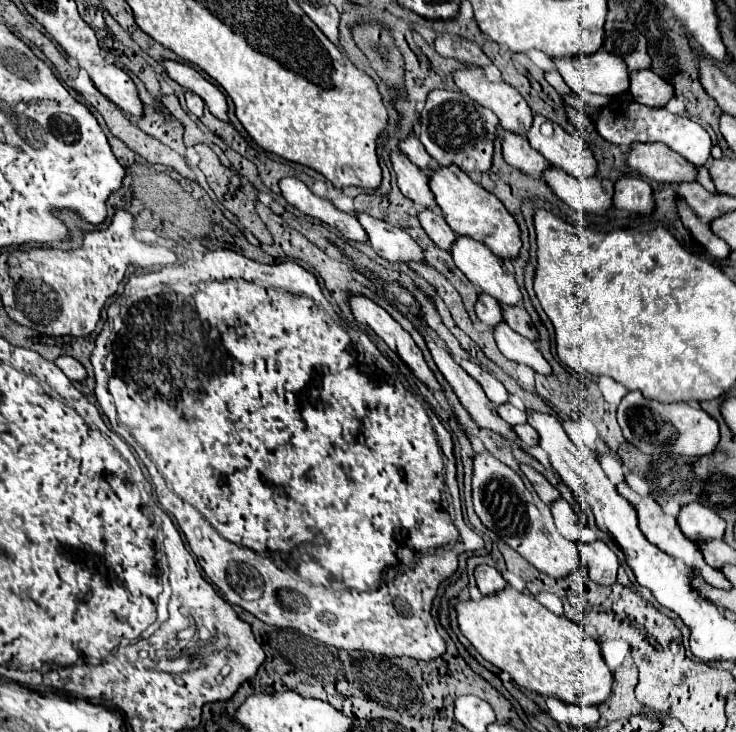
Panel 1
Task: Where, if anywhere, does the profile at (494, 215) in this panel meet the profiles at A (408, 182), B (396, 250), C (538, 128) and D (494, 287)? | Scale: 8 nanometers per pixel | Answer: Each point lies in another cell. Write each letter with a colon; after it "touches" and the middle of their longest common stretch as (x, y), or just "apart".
A: touches (430, 189)
B: apart
C: apart
D: touches (483, 243)

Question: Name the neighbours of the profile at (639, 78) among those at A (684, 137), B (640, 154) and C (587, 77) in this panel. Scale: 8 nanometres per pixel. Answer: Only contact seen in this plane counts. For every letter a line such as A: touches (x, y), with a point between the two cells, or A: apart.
A: touches (646, 105)
B: apart
C: touches (628, 81)

